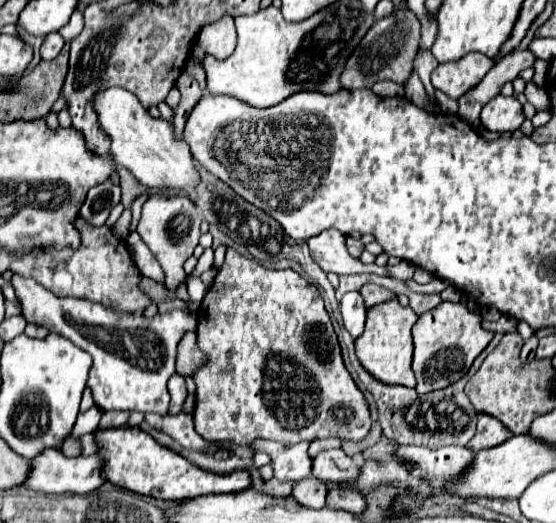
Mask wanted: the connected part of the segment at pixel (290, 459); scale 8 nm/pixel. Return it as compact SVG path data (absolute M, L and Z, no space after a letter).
M253 441L257 451L269 453L279 481L301 481L311 475L311 457L307 455L307 441L297 445L279 445L273 441Z

